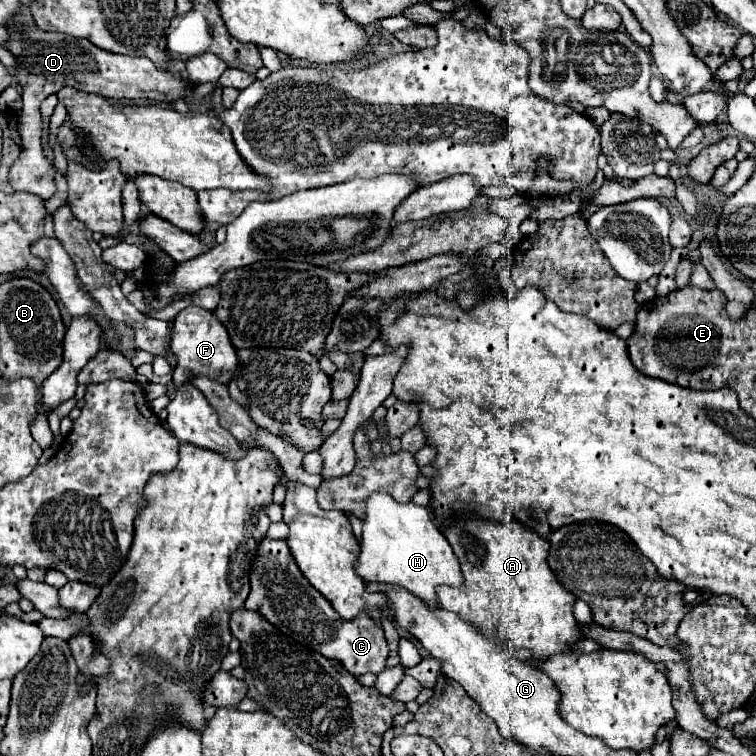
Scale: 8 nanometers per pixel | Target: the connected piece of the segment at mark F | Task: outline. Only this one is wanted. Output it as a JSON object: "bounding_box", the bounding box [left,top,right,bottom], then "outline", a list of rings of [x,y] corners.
{"bounding_box":[170,306,238,386],"outline":[[[188,306],[176,316],[170,348],[174,354],[178,354],[178,364],[172,374],[176,386],[188,382],[190,374],[204,374],[220,384],[228,384],[238,364],[236,348],[232,346],[226,328],[222,326],[222,322],[218,322],[218,318],[214,318],[212,310],[206,310],[202,306]]]}

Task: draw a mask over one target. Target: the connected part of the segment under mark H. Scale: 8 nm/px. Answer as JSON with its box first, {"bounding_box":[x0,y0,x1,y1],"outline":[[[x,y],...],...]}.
{"bounding_box":[356,492,460,606],"outline":[[[376,492],[366,498],[362,518],[360,552],[356,558],[356,572],[368,582],[388,582],[410,590],[426,600],[430,606],[438,604],[436,586],[460,586],[460,564],[426,506],[414,502],[398,502],[390,494]]]}

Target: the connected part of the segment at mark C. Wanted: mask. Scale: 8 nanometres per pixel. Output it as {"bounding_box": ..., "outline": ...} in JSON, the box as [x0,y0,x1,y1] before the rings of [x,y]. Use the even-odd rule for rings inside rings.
{"bounding_box":[244,538,388,676],"outline":[[[264,538],[258,546],[256,558],[250,568],[250,594],[244,608],[258,610],[268,622],[272,622],[280,632],[310,646],[326,658],[342,662],[342,666],[352,676],[362,676],[366,672],[380,674],[386,668],[388,644],[380,626],[372,622],[366,612],[360,612],[352,620],[340,618],[332,604],[302,576],[298,570],[286,540]]]}

